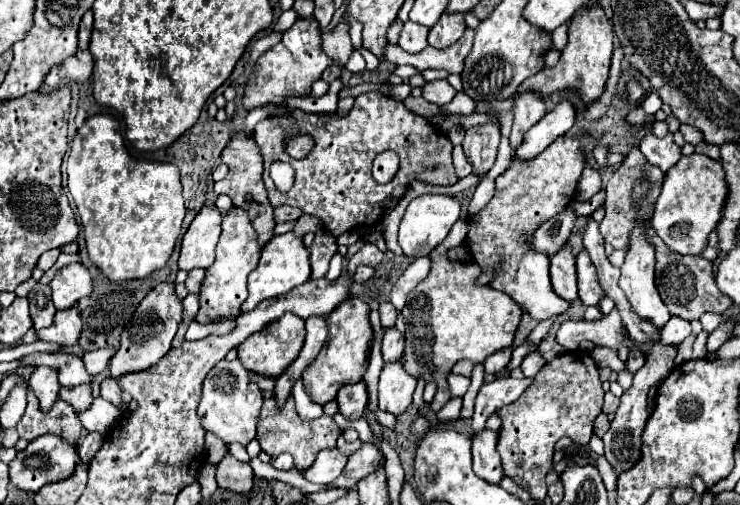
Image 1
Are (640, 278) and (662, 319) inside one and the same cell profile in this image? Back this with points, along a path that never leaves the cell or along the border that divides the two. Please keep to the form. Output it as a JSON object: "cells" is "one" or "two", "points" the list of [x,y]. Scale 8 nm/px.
{"cells":"one","points":[[659,316]]}

